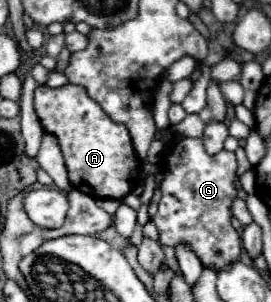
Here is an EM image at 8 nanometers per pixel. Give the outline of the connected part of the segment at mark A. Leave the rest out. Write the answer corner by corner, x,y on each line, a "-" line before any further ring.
66,83
58,89
36,87
34,109
46,133
58,139
74,189
94,199
124,199
140,183
140,165
128,129
112,123
102,107
88,97
84,87

